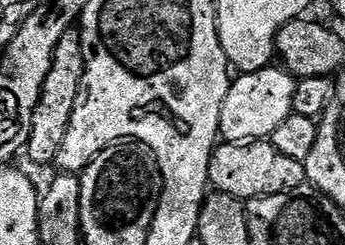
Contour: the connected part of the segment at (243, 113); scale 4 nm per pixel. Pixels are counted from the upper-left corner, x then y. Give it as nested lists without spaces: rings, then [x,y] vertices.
[[[267,67],[235,76],[220,111],[220,137],[226,143],[249,143],[269,139],[294,111],[296,79],[285,68]]]

